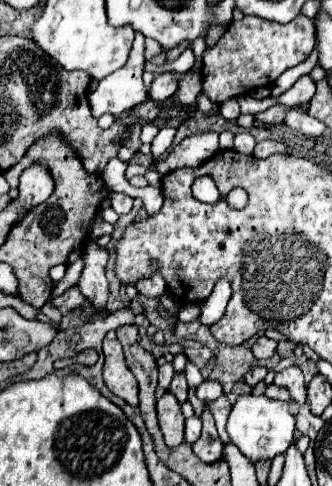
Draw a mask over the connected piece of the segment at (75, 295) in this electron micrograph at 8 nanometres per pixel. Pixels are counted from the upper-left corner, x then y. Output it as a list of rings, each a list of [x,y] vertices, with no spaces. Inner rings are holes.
[[[74,284],[72,288],[68,288],[62,296],[52,298],[52,304],[58,306],[62,314],[68,314],[68,312],[74,310],[76,306],[80,306],[82,302],[84,302],[84,296],[82,296],[82,292],[78,292],[78,286],[76,286],[76,284]]]

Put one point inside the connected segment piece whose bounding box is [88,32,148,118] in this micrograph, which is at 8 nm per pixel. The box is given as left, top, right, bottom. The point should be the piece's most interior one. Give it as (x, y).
(120, 91)

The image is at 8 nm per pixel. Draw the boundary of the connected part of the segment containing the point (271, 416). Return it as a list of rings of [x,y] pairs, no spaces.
[[[240,394],[236,404],[232,406],[226,430],[230,434],[230,440],[240,448],[242,454],[246,454],[252,462],[274,458],[276,454],[284,454],[290,442],[294,440],[296,432],[296,420],[288,412],[288,402],[282,400],[270,400],[268,396],[260,394]]]

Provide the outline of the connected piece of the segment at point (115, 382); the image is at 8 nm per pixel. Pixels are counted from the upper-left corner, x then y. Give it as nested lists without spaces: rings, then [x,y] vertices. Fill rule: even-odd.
[[[104,340],[104,382],[130,406],[138,406],[138,382],[126,366],[122,344],[118,340]]]

